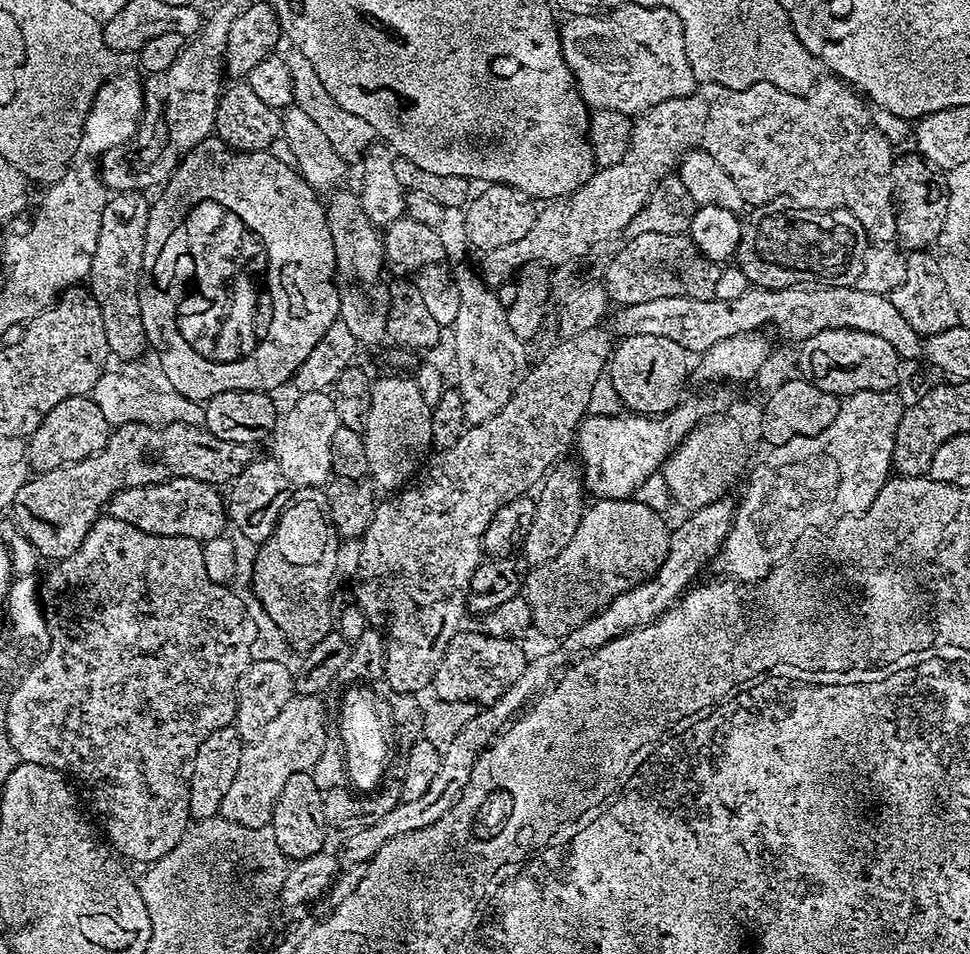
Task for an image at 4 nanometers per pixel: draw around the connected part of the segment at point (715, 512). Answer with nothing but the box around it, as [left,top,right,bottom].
[561,498,737,656]

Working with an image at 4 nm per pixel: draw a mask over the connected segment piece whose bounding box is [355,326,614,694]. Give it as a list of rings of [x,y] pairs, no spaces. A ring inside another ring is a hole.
[[[597,326],[583,331],[582,334],[574,334],[573,336],[565,336],[557,339],[557,344],[537,364],[535,361],[529,367],[528,371],[525,372],[524,381],[517,386],[516,393],[512,395],[510,402],[506,402],[506,406],[502,406],[502,410],[498,410],[498,414],[494,414],[477,424],[468,424],[465,427],[464,433],[458,438],[458,442],[454,442],[454,446],[443,449],[437,455],[440,457],[437,458],[432,469],[428,472],[428,477],[421,484],[413,483],[411,486],[401,487],[395,494],[389,495],[392,496],[389,500],[381,499],[377,503],[376,512],[372,516],[370,526],[365,530],[362,539],[359,541],[359,544],[361,543],[360,585],[356,588],[357,597],[355,596],[355,599],[369,613],[380,612],[383,608],[388,611],[388,628],[386,627],[387,660],[384,664],[384,672],[386,673],[386,677],[388,676],[389,682],[396,687],[399,693],[416,694],[420,692],[419,688],[424,688],[427,684],[429,687],[435,681],[436,671],[446,654],[446,648],[450,646],[454,634],[461,631],[463,624],[460,623],[463,622],[464,616],[466,617],[466,613],[468,612],[470,578],[474,578],[474,570],[478,567],[482,559],[482,553],[484,552],[484,531],[490,522],[490,518],[494,518],[494,514],[498,514],[498,510],[506,502],[531,493],[544,477],[547,476],[548,472],[557,465],[561,457],[564,456],[562,455],[563,452],[567,448],[571,449],[573,447],[576,430],[579,428],[581,420],[589,415],[590,409],[593,407],[595,383],[606,372],[612,359],[614,336],[609,329],[608,332],[604,329],[604,326]]]

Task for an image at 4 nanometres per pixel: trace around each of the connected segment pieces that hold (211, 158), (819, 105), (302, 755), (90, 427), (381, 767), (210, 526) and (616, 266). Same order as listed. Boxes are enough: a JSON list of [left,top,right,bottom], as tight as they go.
[[140,138,340,402],[658,78,896,244],[220,695,328,825],[27,395,111,473],[340,682,398,792],[106,476,226,542],[602,232,721,306]]

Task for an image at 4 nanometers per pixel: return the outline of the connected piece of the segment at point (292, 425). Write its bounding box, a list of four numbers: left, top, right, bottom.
[278,391,342,489]

